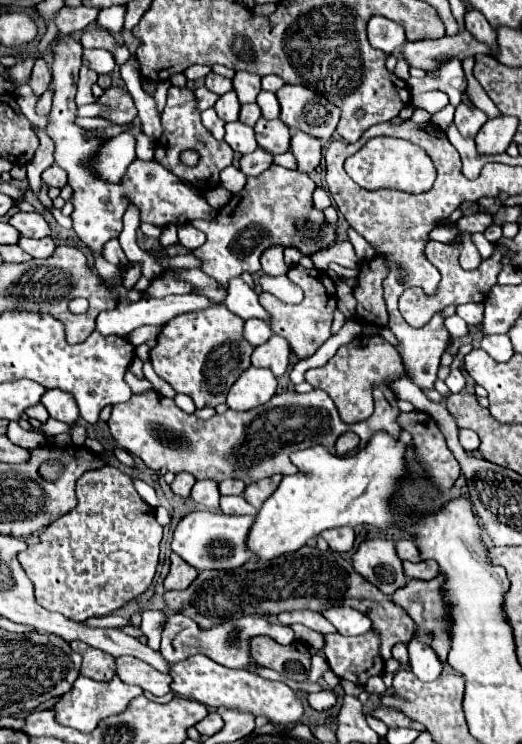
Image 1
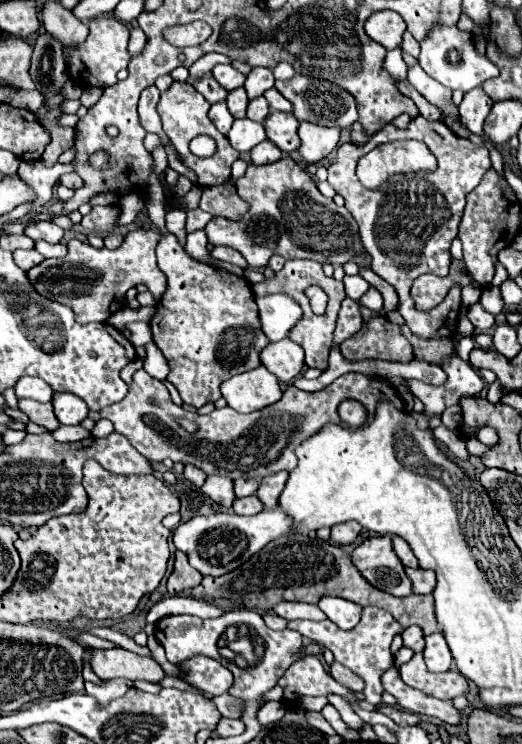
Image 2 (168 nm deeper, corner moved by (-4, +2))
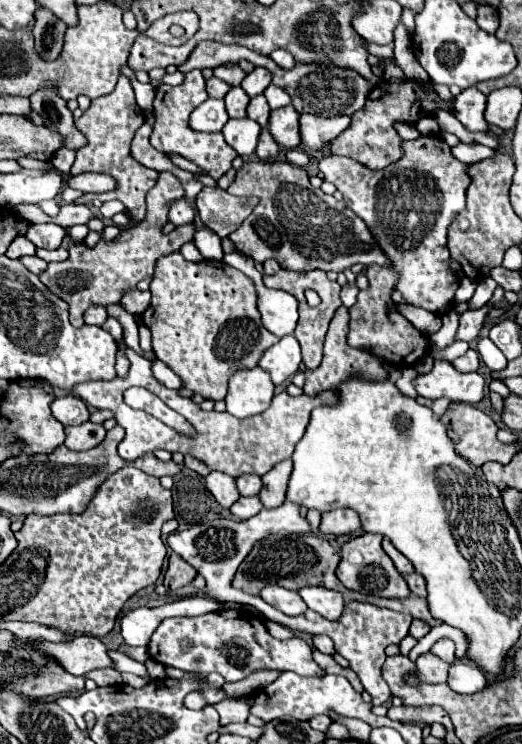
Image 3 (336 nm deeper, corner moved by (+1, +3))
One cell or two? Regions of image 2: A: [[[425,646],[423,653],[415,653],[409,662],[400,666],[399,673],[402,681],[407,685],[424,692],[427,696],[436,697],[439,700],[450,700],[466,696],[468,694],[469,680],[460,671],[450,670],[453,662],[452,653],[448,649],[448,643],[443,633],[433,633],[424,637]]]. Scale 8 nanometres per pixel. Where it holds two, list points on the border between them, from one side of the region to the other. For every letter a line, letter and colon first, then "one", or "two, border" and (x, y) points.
A: two, border (423, 653), (425, 666), (430, 671), (442, 672), (449, 669)

